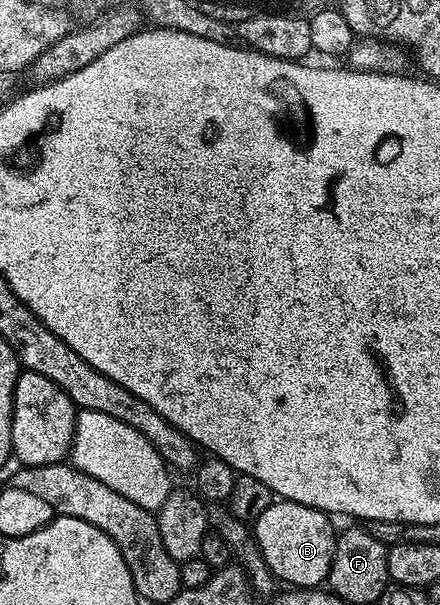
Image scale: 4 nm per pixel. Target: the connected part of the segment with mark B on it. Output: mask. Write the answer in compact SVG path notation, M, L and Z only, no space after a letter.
M273 499L266 510L254 521L254 537L266 566L275 579L293 589L320 588L330 574L338 533L332 528L329 513L302 506L293 500Z

